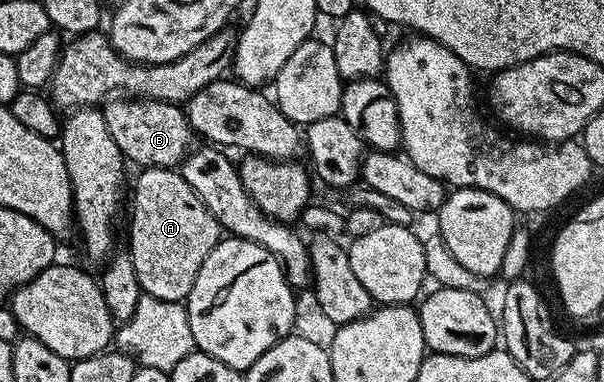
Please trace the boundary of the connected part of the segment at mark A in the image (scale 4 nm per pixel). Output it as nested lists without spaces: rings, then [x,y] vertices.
[[[149,166],[140,169],[138,173],[139,179],[135,182],[135,199],[131,202],[131,247],[129,247],[129,253],[133,260],[133,269],[137,271],[137,280],[141,284],[146,297],[156,298],[162,302],[183,302],[193,288],[193,280],[197,280],[197,272],[201,272],[201,264],[205,264],[205,256],[209,256],[209,252],[213,252],[213,248],[219,243],[221,227],[209,208],[198,198],[197,192],[182,178],[178,169],[165,166]]]

